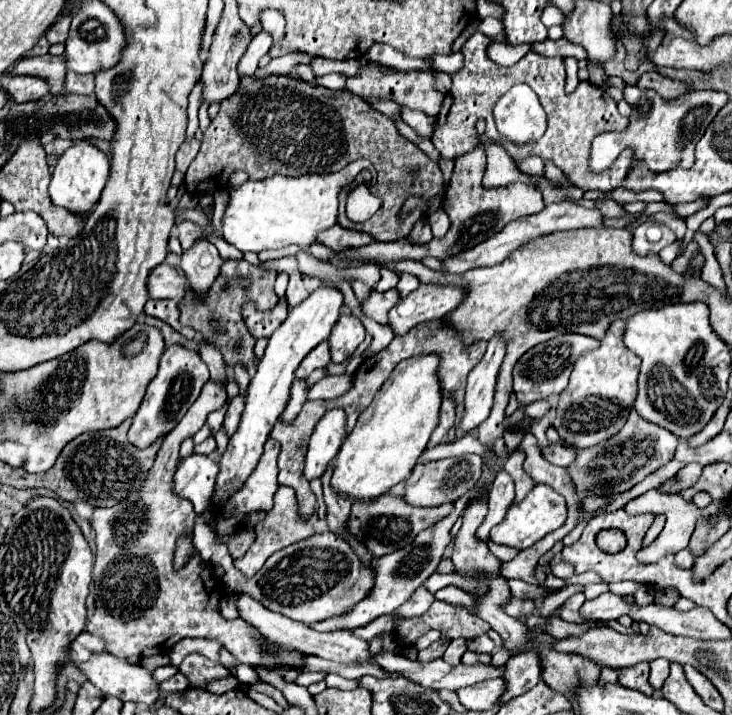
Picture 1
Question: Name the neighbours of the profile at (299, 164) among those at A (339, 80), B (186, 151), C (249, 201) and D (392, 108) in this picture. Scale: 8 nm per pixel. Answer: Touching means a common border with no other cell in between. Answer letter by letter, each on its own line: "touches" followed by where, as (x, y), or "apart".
A: touches (325, 87)
B: touches (193, 158)
C: touches (321, 173)
D: touches (376, 109)

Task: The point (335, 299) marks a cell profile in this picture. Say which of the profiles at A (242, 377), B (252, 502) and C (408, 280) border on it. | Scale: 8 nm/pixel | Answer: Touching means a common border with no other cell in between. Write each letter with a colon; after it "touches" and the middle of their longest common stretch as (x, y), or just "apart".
A: touches (248, 384)
B: touches (252, 471)
C: apart

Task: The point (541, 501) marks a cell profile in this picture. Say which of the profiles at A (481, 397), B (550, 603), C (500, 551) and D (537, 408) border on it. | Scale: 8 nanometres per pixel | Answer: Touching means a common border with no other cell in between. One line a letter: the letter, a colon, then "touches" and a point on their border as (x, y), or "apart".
A: apart
B: apart
C: touches (503, 544)
D: apart

